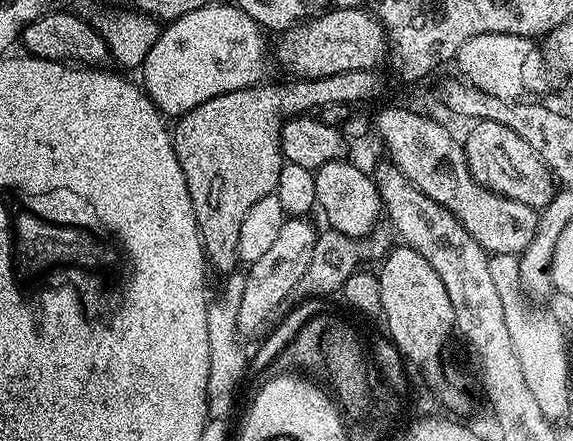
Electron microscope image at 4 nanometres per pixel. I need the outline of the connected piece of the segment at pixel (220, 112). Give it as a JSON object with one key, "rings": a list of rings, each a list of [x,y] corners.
{"rings":[[[346,69],[346,73],[334,73],[321,79],[300,79],[292,81],[289,87],[282,87],[273,81],[265,81],[254,87],[243,87],[230,93],[222,93],[218,97],[206,100],[202,105],[190,109],[179,116],[171,128],[174,153],[178,157],[178,165],[182,165],[182,173],[186,177],[186,185],[190,189],[190,201],[194,205],[196,224],[200,230],[200,240],[204,246],[204,257],[221,273],[235,272],[241,262],[239,255],[239,238],[242,221],[246,213],[262,197],[273,194],[279,188],[281,175],[286,160],[280,150],[280,134],[284,128],[286,117],[300,117],[311,107],[339,107],[352,103],[368,103],[376,99],[384,91],[384,79],[379,70]]]}

